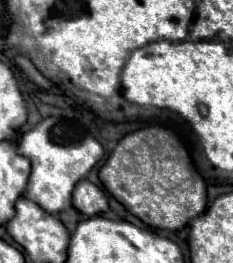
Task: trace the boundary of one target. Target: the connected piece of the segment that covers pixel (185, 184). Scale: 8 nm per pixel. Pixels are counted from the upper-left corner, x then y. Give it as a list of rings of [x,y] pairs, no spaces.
[[[149,126],[123,136],[109,162],[101,166],[99,180],[110,196],[153,228],[181,230],[207,207],[204,179],[195,172],[189,152],[177,134],[163,126]]]

